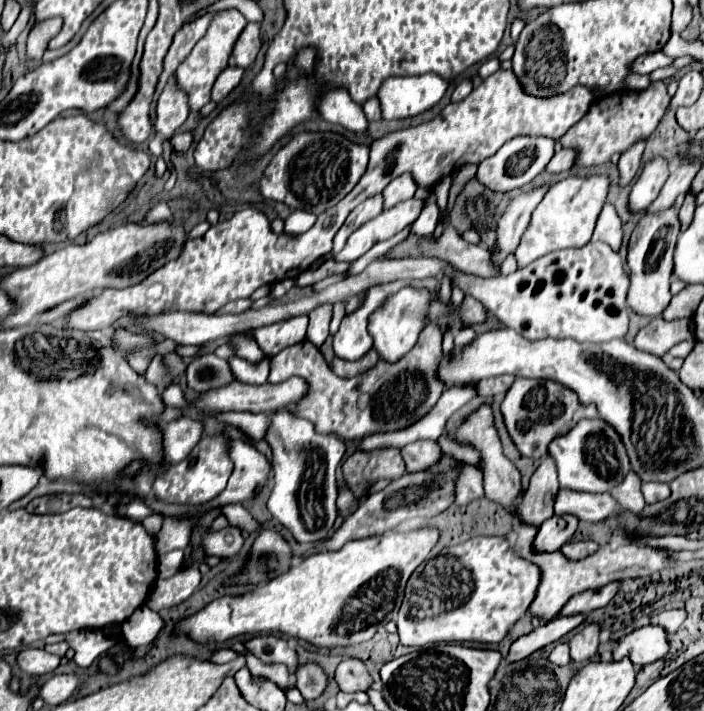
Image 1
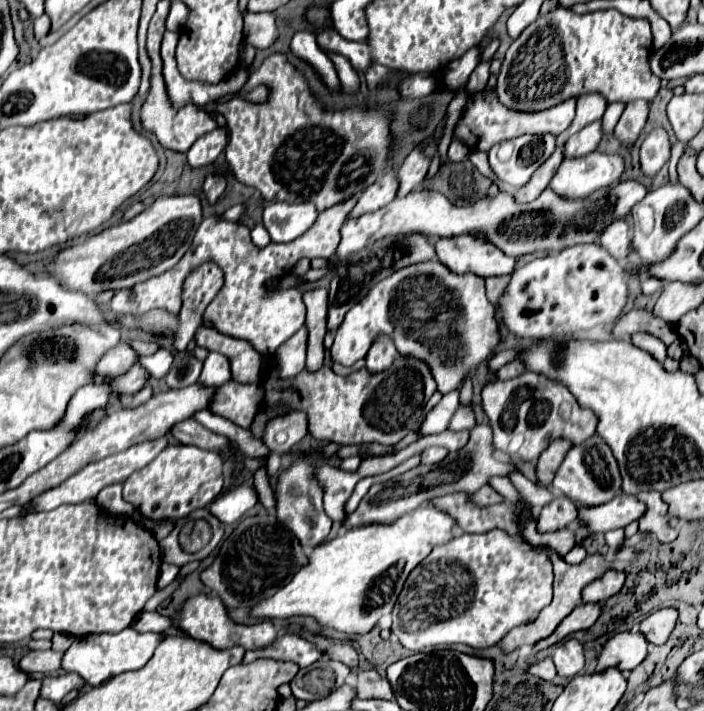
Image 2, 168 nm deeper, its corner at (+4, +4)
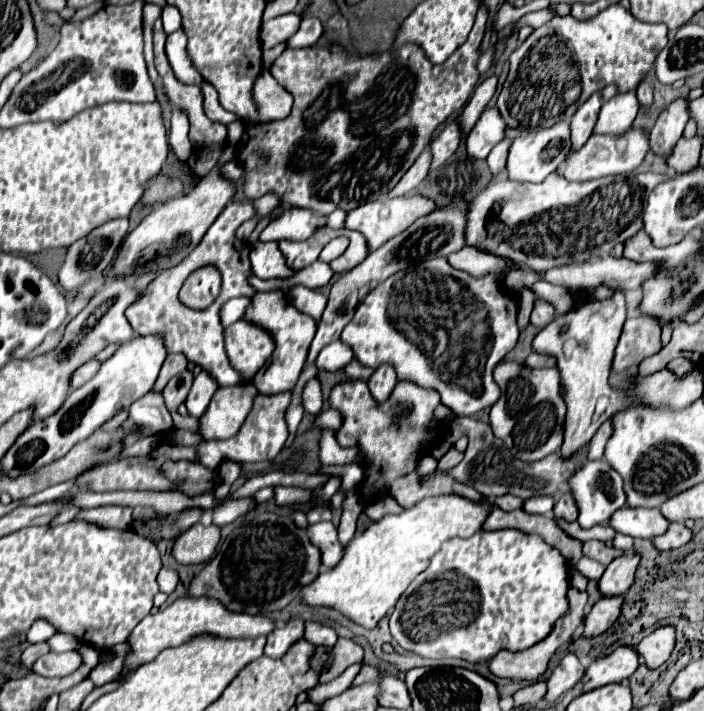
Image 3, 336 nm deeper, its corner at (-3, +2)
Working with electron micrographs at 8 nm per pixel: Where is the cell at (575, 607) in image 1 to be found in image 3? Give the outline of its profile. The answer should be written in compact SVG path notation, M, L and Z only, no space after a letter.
M631 554L631 556L619 556L615 558L607 568L605 574L599 580L599 590L603 596L619 596L625 594L633 580L635 580L635 570L641 562L639 554Z

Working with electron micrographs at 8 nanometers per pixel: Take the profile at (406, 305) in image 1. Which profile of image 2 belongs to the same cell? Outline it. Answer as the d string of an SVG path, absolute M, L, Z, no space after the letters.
M380 334L366 354L366 368L370 372L382 372L394 362L396 356L398 356L398 350L394 346L394 340L386 338L386 334Z

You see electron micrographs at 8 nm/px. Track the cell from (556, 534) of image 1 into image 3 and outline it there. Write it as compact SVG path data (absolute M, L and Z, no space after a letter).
M565 492L565 494L559 498L559 502L555 504L553 512L555 512L557 518L563 518L563 520L567 520L567 522L577 520L579 508L577 508L577 504L575 504L575 500L573 500L573 494L571 494L571 492Z

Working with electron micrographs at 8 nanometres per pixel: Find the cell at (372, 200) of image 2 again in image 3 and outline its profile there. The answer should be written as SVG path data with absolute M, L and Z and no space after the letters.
M429 148L415 160L415 164L405 172L405 176L397 182L397 186L389 192L391 198L397 198L397 196L407 196L411 190L415 190L423 180L425 176L429 174L429 166L431 166L431 156L429 156Z

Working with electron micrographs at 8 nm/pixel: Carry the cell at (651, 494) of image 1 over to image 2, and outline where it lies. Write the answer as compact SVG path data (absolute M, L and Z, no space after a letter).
M646 490L642 494L636 494L636 498L646 504L646 514L642 514L640 518L640 530L654 534L658 542L672 542L676 534L668 526L668 514L666 514L668 506L662 500L662 494L654 490Z

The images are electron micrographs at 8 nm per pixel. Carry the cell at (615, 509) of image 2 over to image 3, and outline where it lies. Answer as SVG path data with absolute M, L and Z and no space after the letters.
M623 506L611 518L611 528L631 538L653 540L653 536L661 536L669 528L669 520L665 520L659 508L627 508Z

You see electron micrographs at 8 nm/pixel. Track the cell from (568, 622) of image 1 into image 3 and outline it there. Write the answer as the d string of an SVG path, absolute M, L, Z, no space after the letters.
M603 596L585 618L585 636L603 634L621 614L623 596Z

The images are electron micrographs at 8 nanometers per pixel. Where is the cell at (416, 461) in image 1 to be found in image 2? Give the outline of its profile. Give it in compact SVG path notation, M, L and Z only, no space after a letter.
M426 448L420 456L420 464L438 464L448 454L446 448Z

